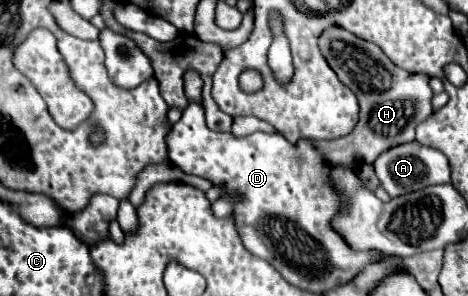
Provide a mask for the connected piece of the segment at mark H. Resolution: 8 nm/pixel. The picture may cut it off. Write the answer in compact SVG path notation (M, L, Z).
M339 26L325 30L321 36L321 52L339 80L351 88L359 102L359 122L353 132L335 140L311 140L329 164L353 168L353 158L363 158L373 164L383 150L415 140L415 126L433 112L429 76L397 68L375 44L361 40Z

